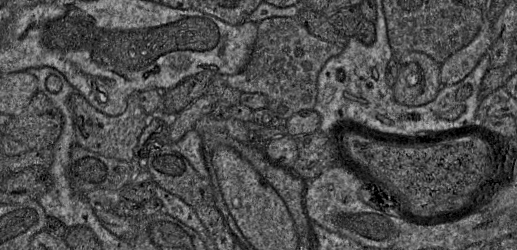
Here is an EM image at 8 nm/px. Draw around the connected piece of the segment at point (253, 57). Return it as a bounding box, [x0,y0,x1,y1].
[214,17,344,120]

